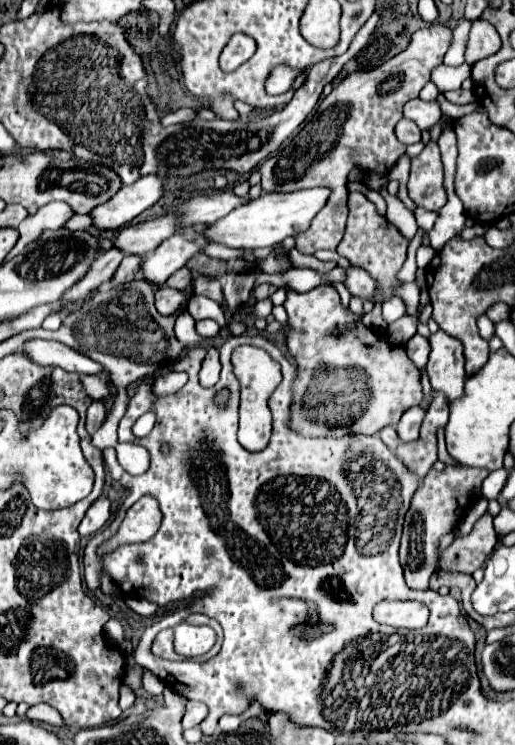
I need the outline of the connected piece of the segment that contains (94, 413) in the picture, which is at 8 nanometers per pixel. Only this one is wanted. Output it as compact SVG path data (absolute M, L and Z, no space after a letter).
M93 401L91 407L87 409L87 423L85 429L87 433L95 433L99 427L104 423L106 411L101 401Z

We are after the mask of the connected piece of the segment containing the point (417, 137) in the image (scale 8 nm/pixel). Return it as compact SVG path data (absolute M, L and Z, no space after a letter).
M401 119L399 121L399 125L395 129L395 135L397 135L397 139L403 145L413 145L413 143L421 141L421 129L413 121L409 121L409 119Z

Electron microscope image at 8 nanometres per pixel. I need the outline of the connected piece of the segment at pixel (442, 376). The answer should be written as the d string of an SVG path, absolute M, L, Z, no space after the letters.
M437 331L429 335L431 341L431 355L427 363L427 375L431 381L433 391L443 393L447 401L455 401L463 397L463 383L467 379L465 375L465 357L463 357L463 345L455 341L445 331Z

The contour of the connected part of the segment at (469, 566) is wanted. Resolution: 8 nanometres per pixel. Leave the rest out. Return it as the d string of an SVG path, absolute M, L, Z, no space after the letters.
M485 513L473 527L473 531L465 537L455 537L455 549L447 551L439 559L439 567L443 571L461 571L461 573L473 573L479 569L487 555L497 545L495 529L493 529L493 517Z

